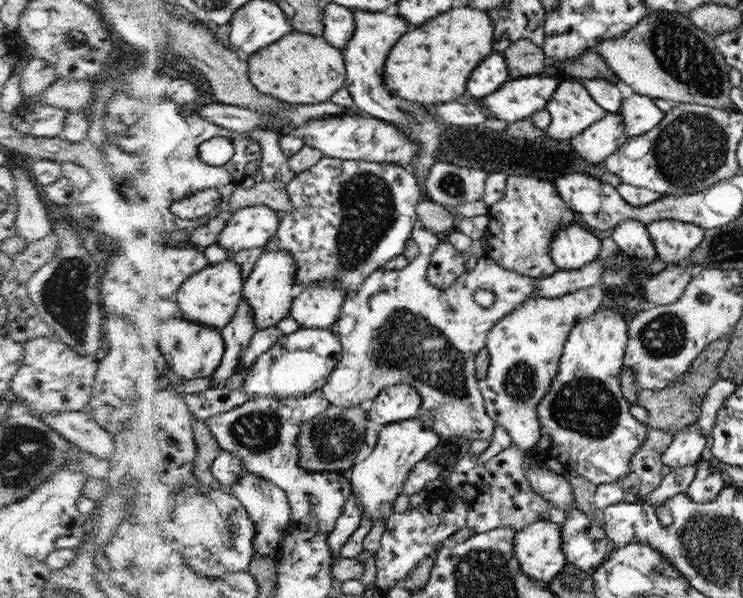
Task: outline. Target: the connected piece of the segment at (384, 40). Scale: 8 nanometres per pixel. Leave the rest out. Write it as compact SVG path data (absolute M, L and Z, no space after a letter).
M356 11L356 22L358 22L358 29L354 33L354 37L348 43L348 48L344 49L345 58L347 61L348 70L348 80L346 86L346 94L354 97L356 105L364 112L381 118L382 120L388 121L389 123L394 123L396 129L402 129L410 139L414 139L416 143L420 143L420 152L418 152L418 158L414 158L414 176L417 180L424 186L426 178L429 176L430 168L433 168L436 162L436 152L440 154L438 150L438 144L440 144L440 136L442 132L446 130L446 126L451 126L450 124L444 124L440 120L436 120L430 112L426 105L412 104L412 102L406 102L406 100L400 100L400 98L394 98L394 94L386 88L384 84L384 68L386 68L386 62L388 62L388 56L392 52L392 44L396 44L396 40L401 40L402 36L406 32L410 32L414 26L410 21L406 21L405 18L400 17L400 15L390 15L386 12L370 12L370 11Z

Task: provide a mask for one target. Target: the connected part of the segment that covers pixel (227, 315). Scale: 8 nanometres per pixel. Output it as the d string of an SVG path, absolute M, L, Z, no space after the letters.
M235 261L210 263L205 270L184 282L171 307L191 322L214 326L222 331L236 317L245 295L246 284L245 272Z

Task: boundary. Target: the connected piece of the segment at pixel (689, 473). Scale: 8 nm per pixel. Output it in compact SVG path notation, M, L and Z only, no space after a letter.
M696 465L671 469L664 480L658 484L656 490L652 490L642 502L656 505L656 510L659 516L663 517L664 524L670 525L672 523L672 516L670 510L664 506L664 501L668 501L674 495L685 494L694 476L696 476Z

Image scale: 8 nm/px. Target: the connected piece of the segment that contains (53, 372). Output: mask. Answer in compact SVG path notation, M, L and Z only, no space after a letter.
M38 336L38 338L28 339L23 344L26 350L24 359L18 367L18 371L14 373L10 388L18 399L22 400L37 417L45 418L47 414L56 414L68 411L83 411L90 401L92 386L95 381L95 374L99 367L100 357L80 356L78 352L69 348L57 336Z

